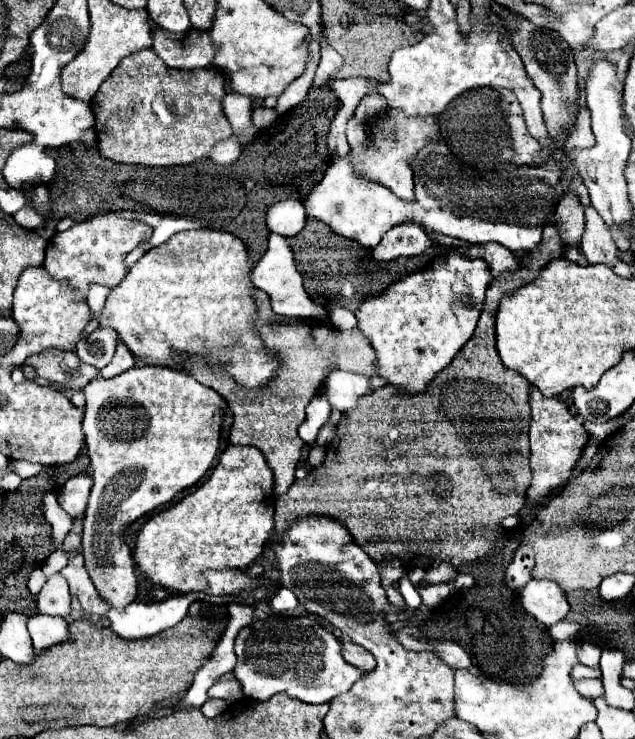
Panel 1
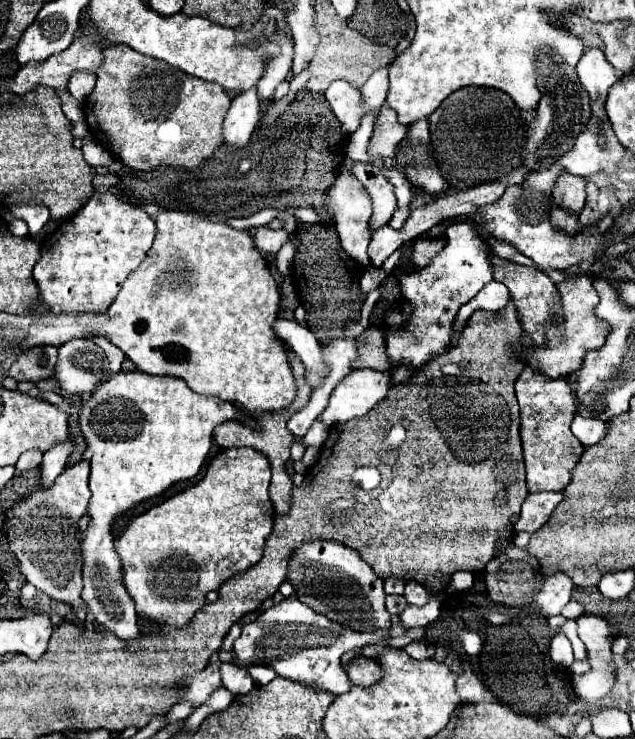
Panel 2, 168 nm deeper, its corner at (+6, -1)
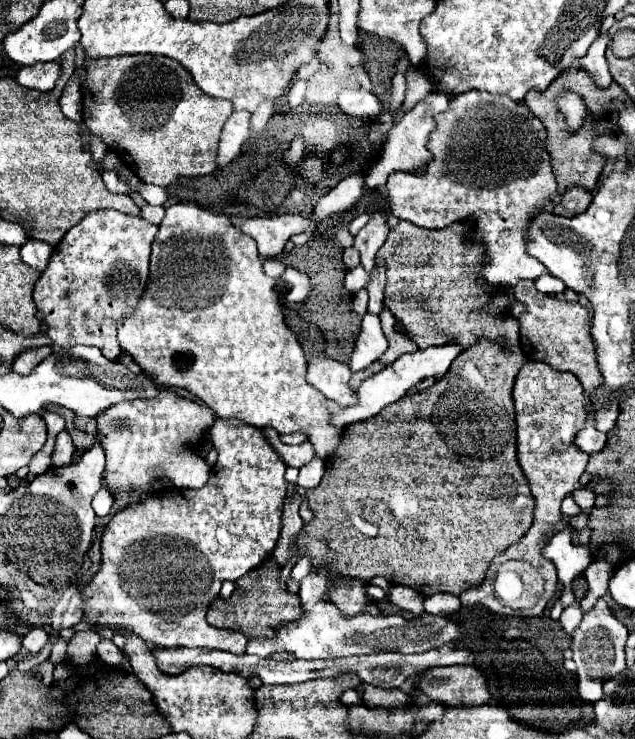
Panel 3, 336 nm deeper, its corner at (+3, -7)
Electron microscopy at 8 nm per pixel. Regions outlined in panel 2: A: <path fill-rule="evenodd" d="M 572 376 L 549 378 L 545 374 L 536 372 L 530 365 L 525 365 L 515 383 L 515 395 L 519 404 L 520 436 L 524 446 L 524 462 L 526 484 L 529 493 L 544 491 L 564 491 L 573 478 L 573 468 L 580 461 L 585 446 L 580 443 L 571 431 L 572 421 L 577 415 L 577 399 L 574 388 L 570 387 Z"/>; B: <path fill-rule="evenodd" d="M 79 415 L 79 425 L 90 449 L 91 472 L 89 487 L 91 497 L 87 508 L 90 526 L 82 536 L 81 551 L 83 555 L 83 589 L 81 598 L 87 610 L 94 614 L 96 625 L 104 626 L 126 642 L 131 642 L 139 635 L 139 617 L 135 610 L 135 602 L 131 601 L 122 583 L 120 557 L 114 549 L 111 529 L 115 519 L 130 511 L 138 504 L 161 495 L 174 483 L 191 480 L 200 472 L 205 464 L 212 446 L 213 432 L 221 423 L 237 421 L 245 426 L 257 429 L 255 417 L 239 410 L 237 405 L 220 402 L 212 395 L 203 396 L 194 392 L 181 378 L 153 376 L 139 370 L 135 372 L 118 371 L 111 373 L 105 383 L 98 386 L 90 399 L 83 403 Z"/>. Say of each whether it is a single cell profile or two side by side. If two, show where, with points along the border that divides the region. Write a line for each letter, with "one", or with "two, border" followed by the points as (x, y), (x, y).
A: one
B: one

